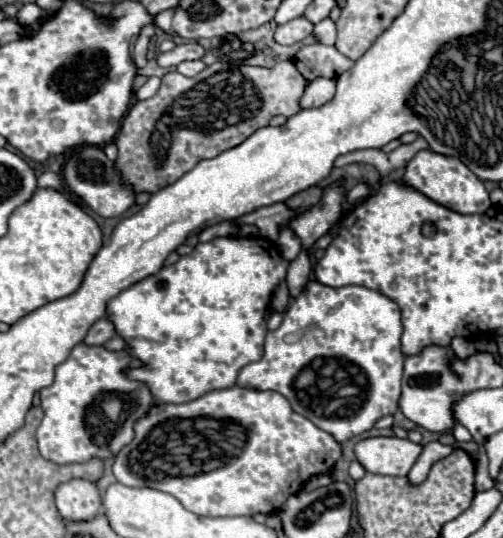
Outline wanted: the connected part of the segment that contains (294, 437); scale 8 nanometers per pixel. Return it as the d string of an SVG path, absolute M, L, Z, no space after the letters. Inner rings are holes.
M231 386L231 388L221 388L215 392L207 392L207 396L199 396L199 400L189 400L187 404L159 404L155 402L147 416L139 418L135 424L135 436L131 440L131 444L123 446L113 460L113 474L117 478L117 482L125 484L125 486L147 486L147 488L157 488L161 492L173 494L189 512L195 512L199 516L253 516L257 512L261 514L273 514L277 512L283 502L301 490L301 486L315 474L333 474L335 472L335 464L341 458L341 444L327 432L323 432L321 428L317 428L311 420L307 420L305 416L299 416L297 412L291 410L291 406L287 404L285 396L279 396L279 392L263 392L263 390L253 390L253 388L241 388L241 386Z

